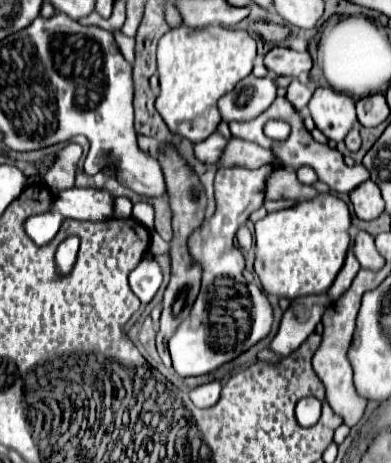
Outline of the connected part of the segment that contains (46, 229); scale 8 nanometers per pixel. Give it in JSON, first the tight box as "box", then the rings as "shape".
{"box":[24,216,60,246],"shape":[[[32,216],[26,220],[24,224],[26,228],[26,234],[38,244],[38,246],[46,246],[54,236],[56,232],[60,230],[60,226],[40,226],[40,216]]]}

